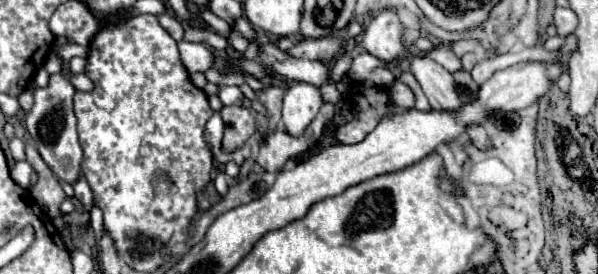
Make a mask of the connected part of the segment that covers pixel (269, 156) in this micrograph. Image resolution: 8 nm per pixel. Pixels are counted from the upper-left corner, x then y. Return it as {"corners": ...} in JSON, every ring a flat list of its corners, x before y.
{"corners":[[274,131,262,143,256,163,262,167,262,171,276,173,290,159,296,159,296,137,288,135,286,131]]}

